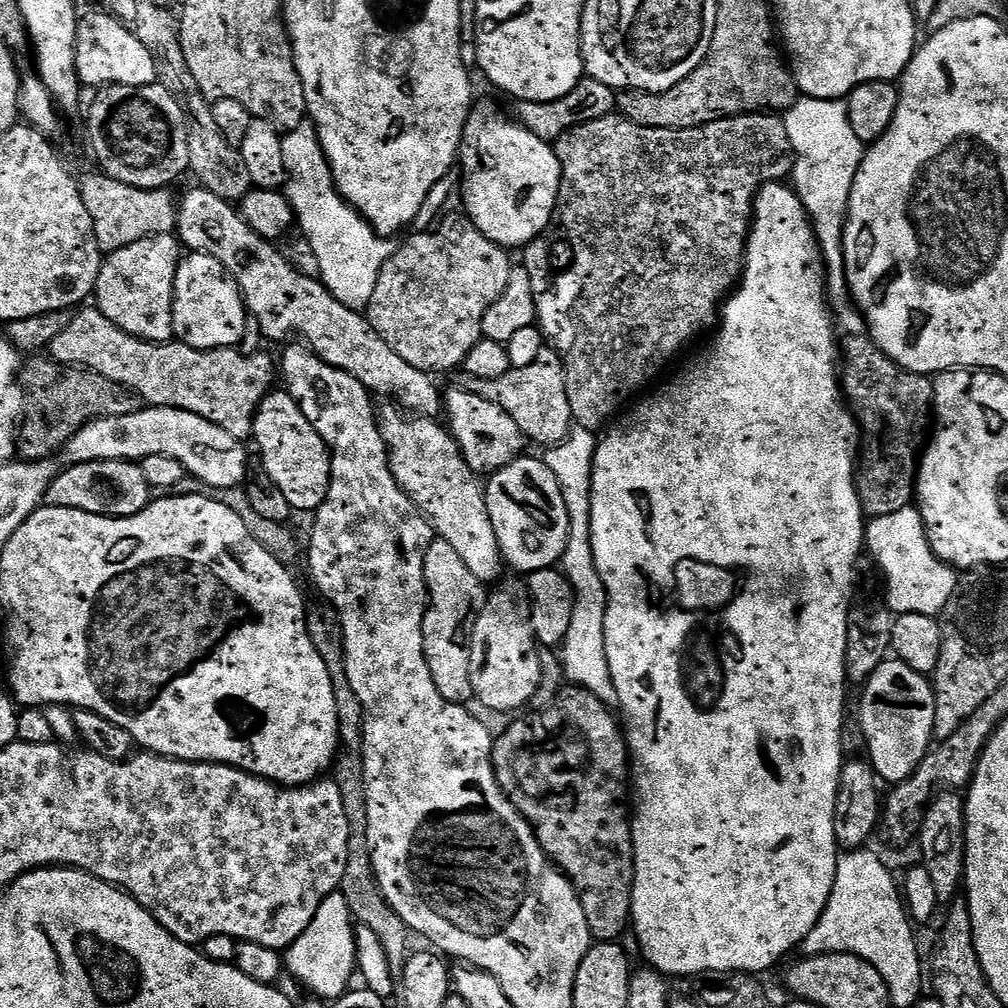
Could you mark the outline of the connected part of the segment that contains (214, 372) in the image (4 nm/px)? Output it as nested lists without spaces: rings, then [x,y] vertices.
[[[88,306],[77,311],[72,318],[72,324],[54,338],[50,346],[51,359],[58,364],[71,364],[87,368],[90,372],[97,372],[122,386],[126,386],[131,392],[140,395],[145,405],[158,408],[177,408],[186,410],[190,414],[198,414],[198,418],[206,418],[214,422],[226,434],[230,434],[235,440],[244,442],[253,435],[256,412],[260,409],[264,397],[273,391],[272,379],[278,376],[278,368],[272,365],[268,356],[243,356],[235,347],[218,348],[204,351],[192,349],[181,342],[169,342],[166,344],[151,344],[149,340],[139,340],[136,336],[126,334],[110,318],[103,316],[95,307]]]

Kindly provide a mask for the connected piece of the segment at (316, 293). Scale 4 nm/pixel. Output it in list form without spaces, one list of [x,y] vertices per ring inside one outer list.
[[[193,186],[185,194],[184,201],[181,204],[179,201],[178,212],[179,208],[178,239],[181,245],[189,253],[204,252],[222,262],[230,275],[235,277],[254,324],[257,324],[270,339],[284,340],[291,332],[297,332],[301,336],[297,337],[326,363],[358,378],[358,382],[362,382],[369,392],[373,394],[381,392],[382,395],[388,396],[384,398],[391,398],[405,413],[425,418],[439,417],[439,412],[441,415],[442,388],[440,392],[439,386],[432,381],[435,379],[429,373],[410,366],[406,358],[401,358],[397,352],[390,350],[390,342],[386,342],[386,338],[382,338],[382,334],[374,330],[364,312],[355,312],[350,310],[350,306],[342,306],[342,302],[338,302],[338,298],[334,298],[330,290],[321,284],[315,275],[303,276],[302,273],[295,272],[288,265],[287,258],[276,249],[277,245],[271,240],[262,239],[229,201],[218,198],[218,194],[210,190]]]

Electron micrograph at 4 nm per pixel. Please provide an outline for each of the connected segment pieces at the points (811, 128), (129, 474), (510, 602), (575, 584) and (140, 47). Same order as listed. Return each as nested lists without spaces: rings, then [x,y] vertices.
[[[797,99],[784,121],[793,154],[792,181],[794,190],[813,223],[826,265],[826,286],[831,311],[837,319],[846,314],[847,280],[844,277],[843,227],[853,178],[863,160],[864,142],[857,138],[849,124],[847,103],[842,100]]]
[[[95,460],[65,467],[52,481],[46,500],[49,505],[58,508],[86,510],[99,516],[133,516],[147,508],[153,496],[154,489],[139,463],[130,460]]]
[[[523,583],[503,584],[485,602],[484,609],[483,604],[479,609],[474,620],[474,643],[470,648],[473,697],[477,701],[480,699],[492,712],[512,712],[530,703],[532,695],[540,688],[542,648],[532,625],[529,593]]]
[[[573,427],[568,437],[560,444],[547,449],[546,463],[550,470],[554,470],[554,478],[558,478],[558,486],[564,488],[564,500],[568,503],[568,516],[572,520],[572,531],[568,533],[568,545],[564,551],[562,571],[572,585],[574,603],[572,605],[572,621],[568,635],[562,641],[562,654],[560,664],[564,667],[564,676],[569,685],[585,688],[598,699],[608,702],[615,697],[614,682],[610,678],[610,666],[606,658],[606,618],[608,617],[608,595],[604,589],[602,578],[596,569],[596,563],[592,557],[592,463],[596,460],[596,445],[598,436],[593,429]]]
[[[99,10],[93,16],[84,16],[80,21],[80,30],[76,37],[76,72],[80,75],[81,85],[96,84],[95,86],[111,86],[121,84],[122,86],[146,86],[157,83],[158,61],[152,55],[152,51],[138,40],[134,33],[125,26],[121,20],[107,11]]]

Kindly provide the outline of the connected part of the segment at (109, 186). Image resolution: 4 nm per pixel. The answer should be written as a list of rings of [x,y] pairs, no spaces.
[[[96,170],[93,176],[79,181],[80,197],[90,210],[92,225],[96,231],[96,244],[101,253],[107,254],[122,246],[132,244],[146,236],[164,234],[169,231],[168,211],[173,211],[174,200],[164,190],[130,190],[128,185]]]

